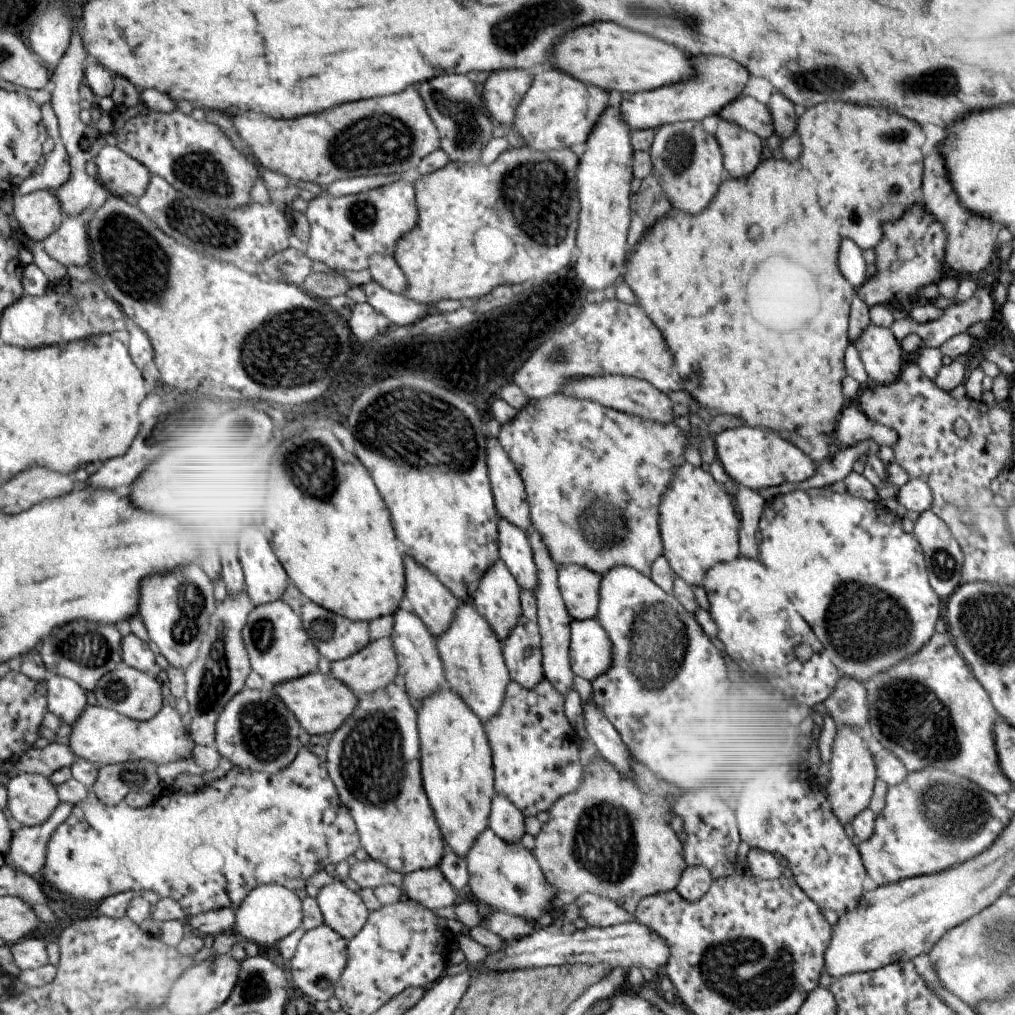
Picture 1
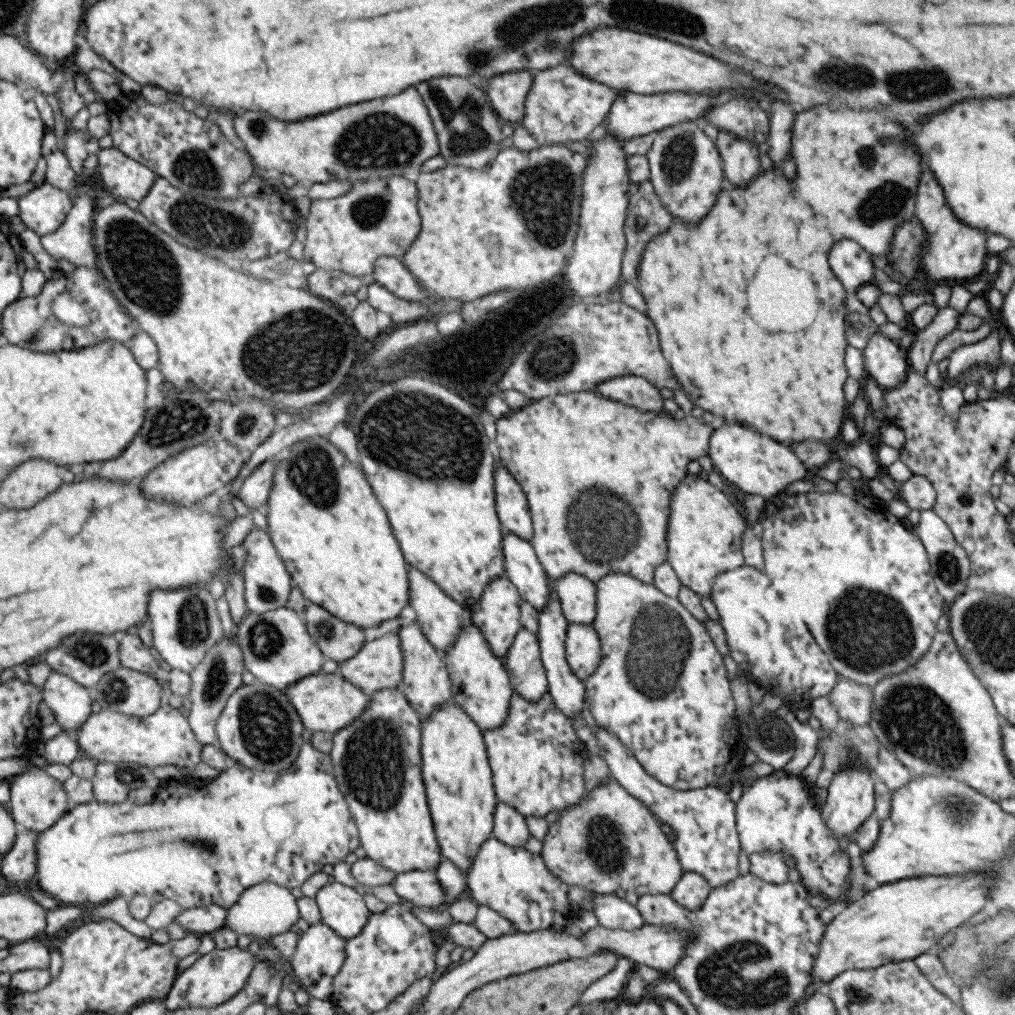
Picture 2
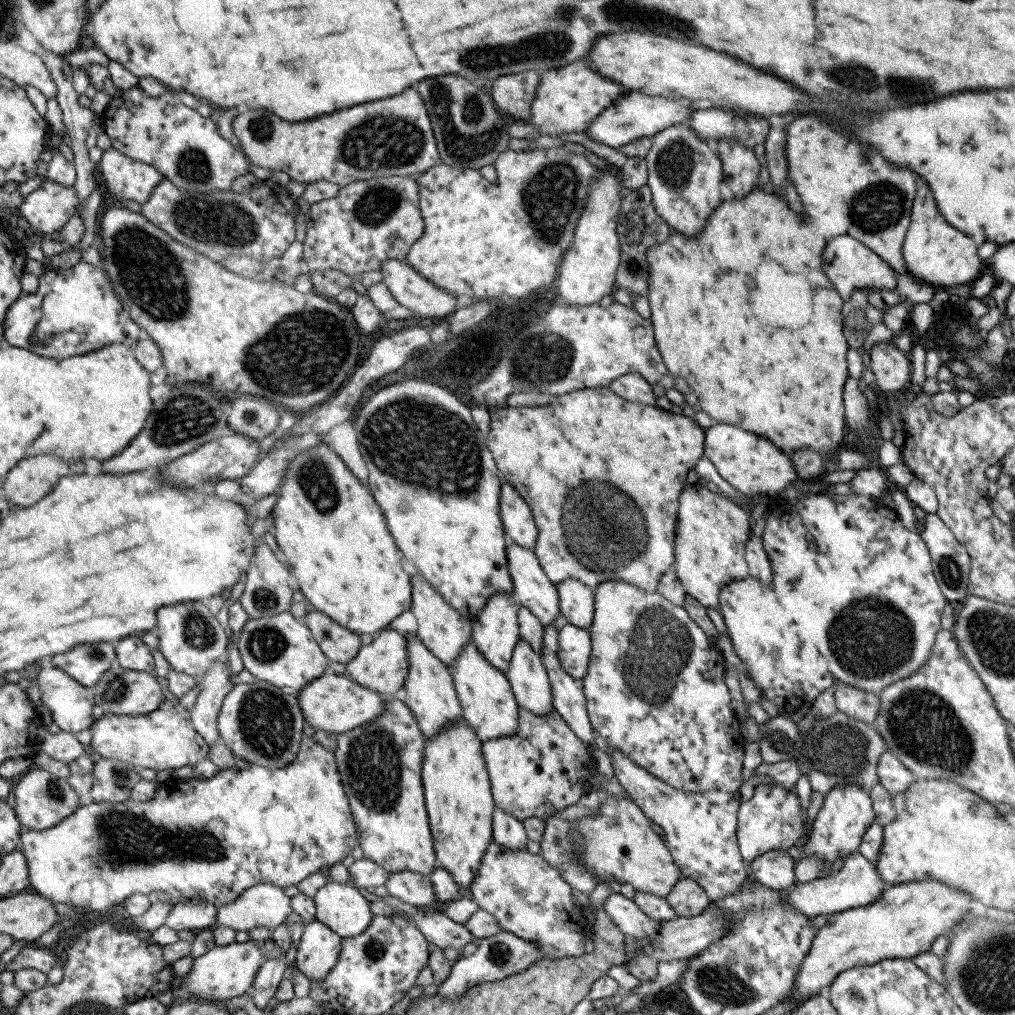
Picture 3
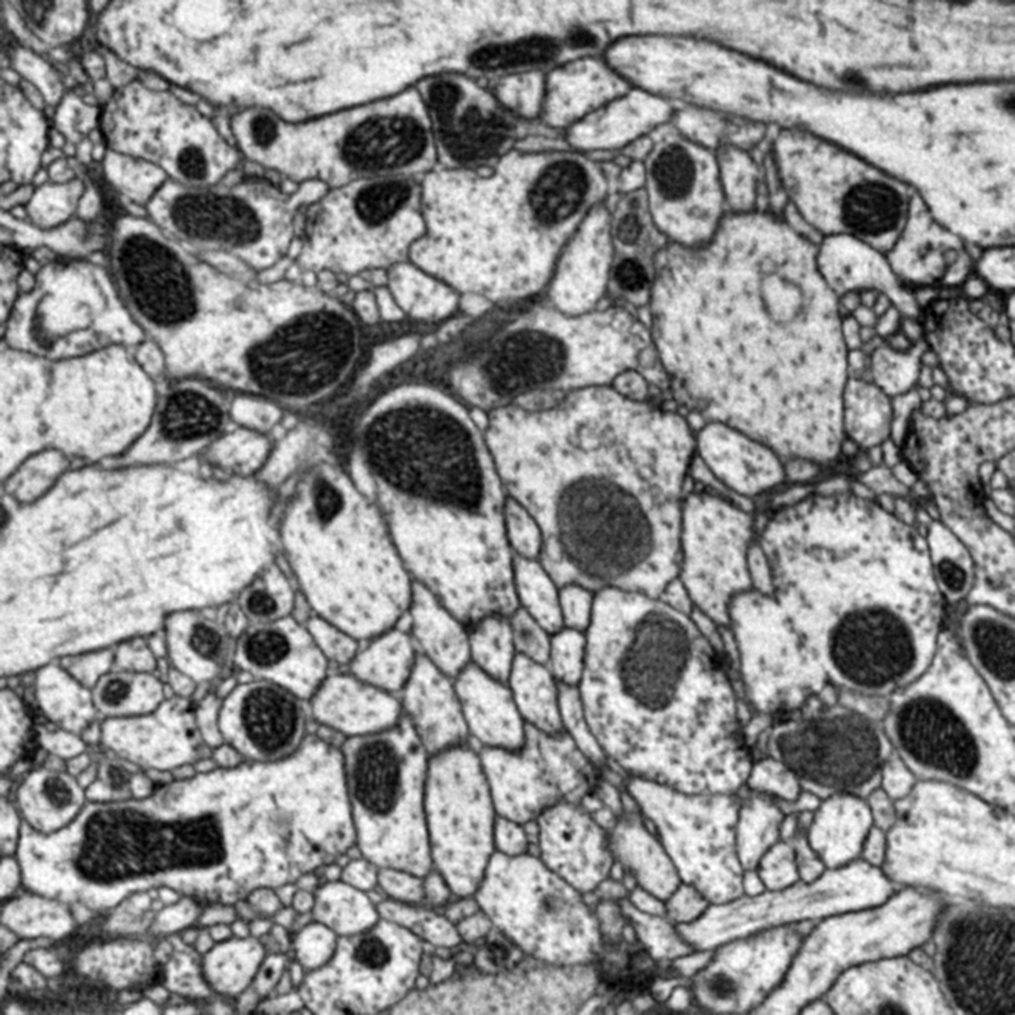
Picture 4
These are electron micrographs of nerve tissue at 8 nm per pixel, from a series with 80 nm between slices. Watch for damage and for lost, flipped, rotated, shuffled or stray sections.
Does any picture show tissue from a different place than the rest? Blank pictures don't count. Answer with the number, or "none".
none

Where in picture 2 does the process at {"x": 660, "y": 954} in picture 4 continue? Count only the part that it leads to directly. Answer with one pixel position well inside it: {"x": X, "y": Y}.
{"x": 611, "y": 912}

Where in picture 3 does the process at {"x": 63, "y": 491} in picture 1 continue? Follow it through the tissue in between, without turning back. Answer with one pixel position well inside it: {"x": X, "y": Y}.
{"x": 33, "y": 478}

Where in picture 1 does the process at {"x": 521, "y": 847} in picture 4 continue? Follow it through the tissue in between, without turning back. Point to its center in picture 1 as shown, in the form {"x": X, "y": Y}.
{"x": 504, "y": 820}

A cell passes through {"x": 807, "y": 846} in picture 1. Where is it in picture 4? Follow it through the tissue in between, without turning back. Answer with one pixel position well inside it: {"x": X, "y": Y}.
{"x": 758, "y": 819}

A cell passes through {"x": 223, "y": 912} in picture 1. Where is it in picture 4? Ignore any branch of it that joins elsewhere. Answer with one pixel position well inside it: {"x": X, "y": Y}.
{"x": 185, "y": 914}

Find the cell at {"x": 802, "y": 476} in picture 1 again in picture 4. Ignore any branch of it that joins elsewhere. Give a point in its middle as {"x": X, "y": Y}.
{"x": 749, "y": 468}

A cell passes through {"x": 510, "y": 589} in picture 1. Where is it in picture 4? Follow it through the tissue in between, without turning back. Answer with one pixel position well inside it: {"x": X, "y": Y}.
{"x": 492, "y": 649}

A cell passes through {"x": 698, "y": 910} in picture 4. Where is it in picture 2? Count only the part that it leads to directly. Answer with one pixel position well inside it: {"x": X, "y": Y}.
{"x": 691, "y": 891}

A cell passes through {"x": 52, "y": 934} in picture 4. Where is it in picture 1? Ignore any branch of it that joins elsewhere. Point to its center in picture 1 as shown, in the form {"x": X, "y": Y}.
{"x": 10, "y": 919}

